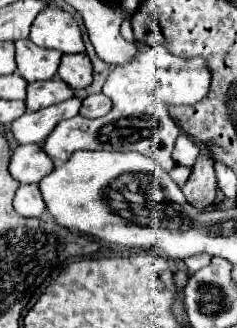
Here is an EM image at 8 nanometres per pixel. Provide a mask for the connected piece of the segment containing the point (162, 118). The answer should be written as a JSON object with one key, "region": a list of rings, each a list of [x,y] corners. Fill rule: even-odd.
{"region":[[[136,42],[138,52],[130,62],[116,66],[102,92],[112,100],[112,110],[96,120],[74,116],[58,122],[52,134],[44,142],[44,152],[60,162],[66,162],[76,150],[134,150],[150,158],[156,158],[160,166],[170,172],[176,162],[172,160],[174,140],[182,132],[180,126],[170,118],[168,108],[174,104],[194,104],[208,94],[210,72],[202,58],[178,58],[164,46],[146,46]]]}

